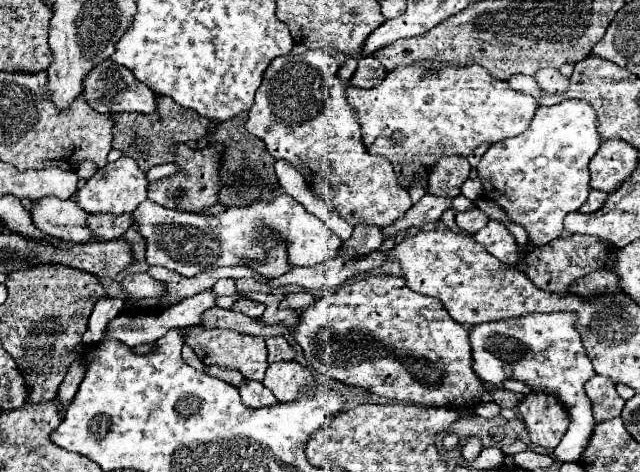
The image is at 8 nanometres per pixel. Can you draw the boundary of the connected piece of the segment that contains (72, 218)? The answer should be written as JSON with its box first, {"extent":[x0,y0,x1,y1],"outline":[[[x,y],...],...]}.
{"extent":[32,199,94,243],"outline":[[[40,199],[34,203],[32,209],[34,225],[60,241],[68,243],[88,243],[94,241],[94,231],[86,225],[88,213],[78,207],[74,199],[60,201],[60,199]]]}

